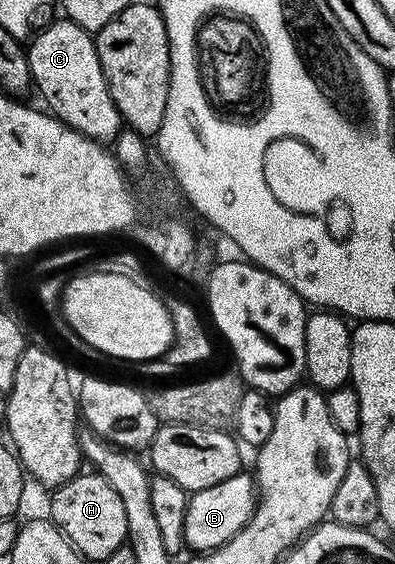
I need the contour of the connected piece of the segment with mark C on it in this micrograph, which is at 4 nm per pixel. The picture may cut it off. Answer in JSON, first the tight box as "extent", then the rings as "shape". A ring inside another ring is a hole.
{"extent":[28,20,123,143],"shape":[[[68,20],[60,21],[51,23],[46,30],[41,30],[38,34],[36,31],[28,43],[32,85],[35,90],[37,86],[42,100],[46,102],[44,105],[66,126],[86,134],[94,142],[112,143],[123,129],[123,123],[121,113],[111,100],[109,85],[99,64],[94,35],[79,28],[79,24]]]}

